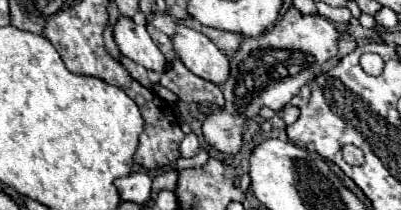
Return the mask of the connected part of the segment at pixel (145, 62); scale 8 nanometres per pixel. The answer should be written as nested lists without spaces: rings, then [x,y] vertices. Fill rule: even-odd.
[[[119,18],[115,24],[115,42],[123,56],[131,58],[133,62],[145,66],[147,70],[165,72],[169,70],[169,62],[165,54],[153,44],[145,26],[133,24],[131,18]]]

